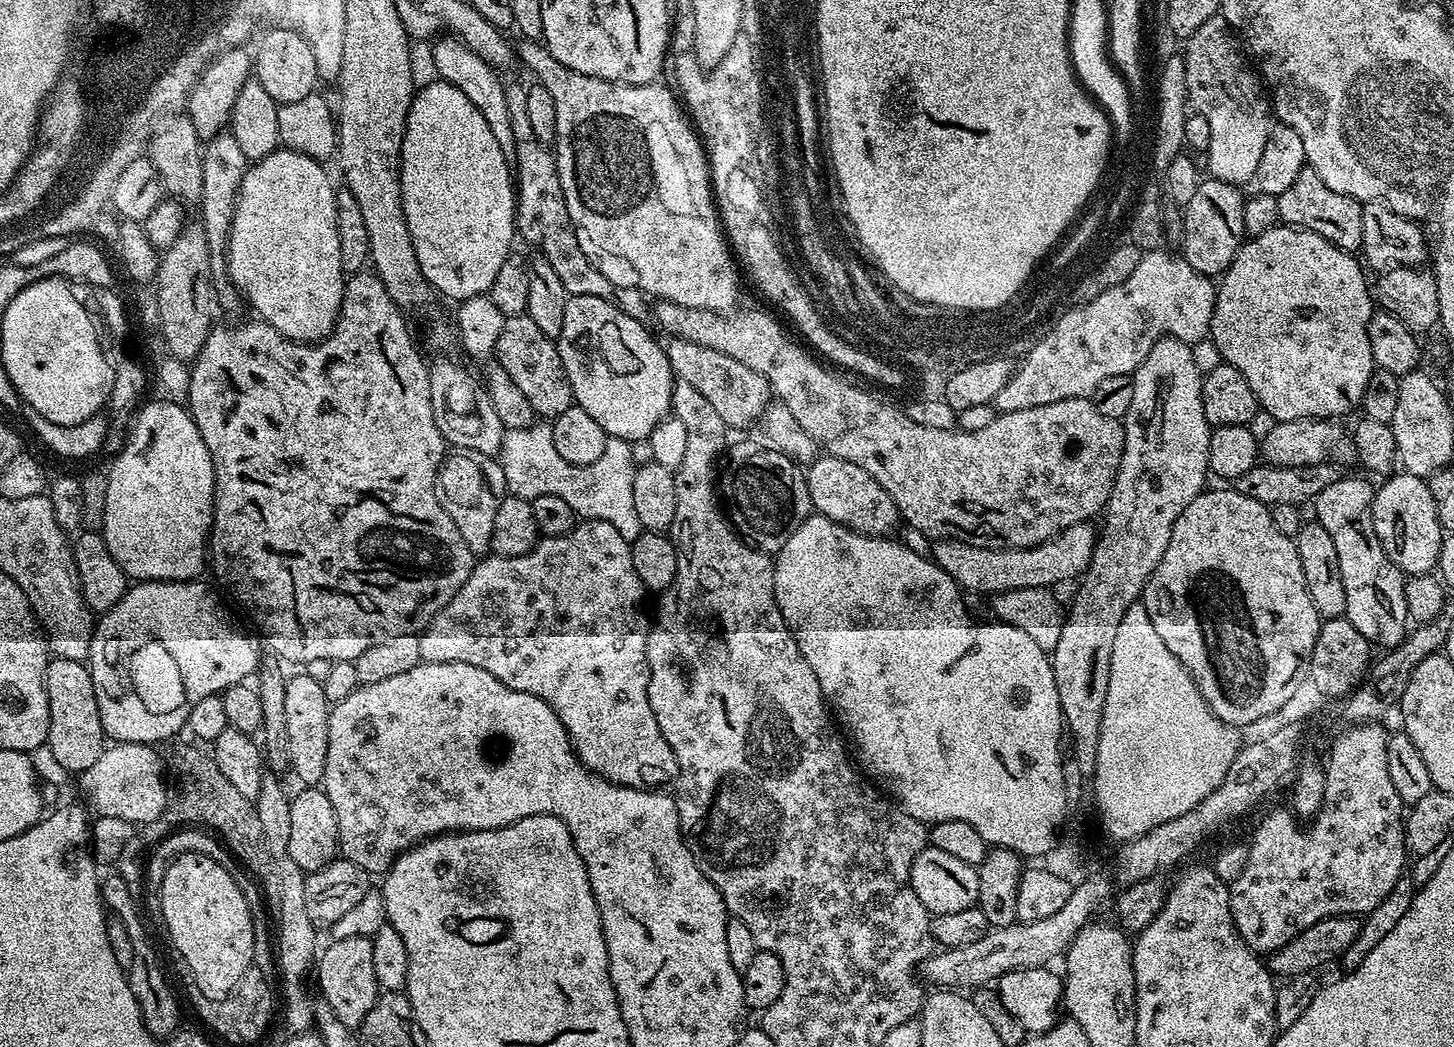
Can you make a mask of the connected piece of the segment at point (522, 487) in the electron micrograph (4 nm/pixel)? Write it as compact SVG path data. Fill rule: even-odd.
M533 422L528 428L505 431L504 444L500 447L498 459L504 468L506 486L511 495L530 501L539 495L554 495L562 498L577 517L610 522L610 526L614 526L614 530L618 530L618 534L622 534L622 538L626 538L629 542L637 540L640 536L642 529L637 511L634 510L634 476L638 466L632 457L632 445L629 441L609 436L606 450L602 450L602 454L595 462L590 462L590 466L574 466L566 462L566 458L562 458L558 450L554 450L551 427L544 422Z

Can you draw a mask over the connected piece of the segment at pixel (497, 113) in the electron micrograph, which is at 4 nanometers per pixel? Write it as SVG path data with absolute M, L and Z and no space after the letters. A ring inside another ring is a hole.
M451 34L441 35L432 46L432 64L436 67L435 75L448 84L458 86L458 90L462 90L462 94L466 94L466 98L470 98L470 102L478 106L482 118L486 118L486 126L490 126L490 132L494 134L494 138L498 138L498 146L505 160L515 161L514 126L508 109L508 89L505 81L500 81L501 73L490 67L482 58L478 58L478 54L470 50L470 46L466 46Z

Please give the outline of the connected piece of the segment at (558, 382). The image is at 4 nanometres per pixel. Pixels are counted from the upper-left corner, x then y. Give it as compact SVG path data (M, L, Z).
M527 314L504 318L502 334L498 334L494 360L502 366L502 370L506 370L506 374L510 374L510 382L514 382L518 390L522 390L526 402L530 402L537 417L554 418L562 414L562 410L573 407L572 387L566 378L556 341L553 337L542 334L542 330L534 323L534 318Z

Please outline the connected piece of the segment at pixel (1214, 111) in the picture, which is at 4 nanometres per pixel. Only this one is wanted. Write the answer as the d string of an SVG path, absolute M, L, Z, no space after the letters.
M1217 14L1202 22L1202 26L1187 37L1185 44L1188 45L1182 49L1182 55L1186 62L1188 103L1195 115L1206 118L1210 126L1207 175L1237 186L1244 186L1247 180L1248 183L1255 181L1266 138L1274 127L1274 113L1261 77L1254 74L1241 41L1228 27L1223 15Z

